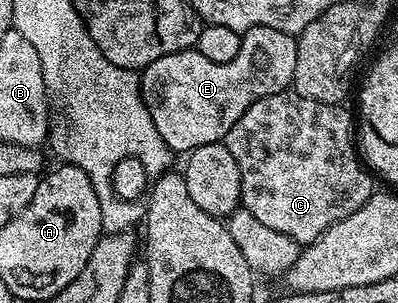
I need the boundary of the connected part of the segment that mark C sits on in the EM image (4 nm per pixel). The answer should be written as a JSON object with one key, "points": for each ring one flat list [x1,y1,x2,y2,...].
{"points":[[282,92,267,96,265,99,256,100,255,103,247,108,243,116,239,117,239,120,235,122,224,138,225,147,231,152,231,156,235,156,235,164,239,164,241,206,245,207,247,212,255,216,255,219,259,220,260,223,267,224,269,228,293,238,294,241,300,244,314,242,320,234,327,232,327,228,331,228,331,224,351,216,351,212,359,212,359,208,363,208,363,204,367,204,367,200,375,193,374,179,371,177,370,171,363,165,362,159,359,157,358,147,355,145,354,115,352,118,344,110,345,108,341,104,332,106,331,104,323,104,319,100,307,100,307,96,299,96,292,92]]}

